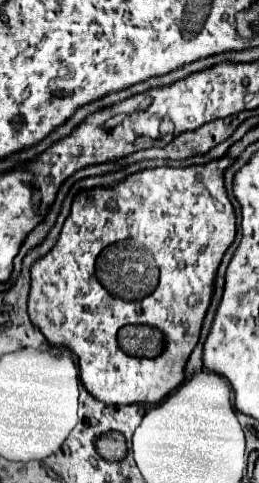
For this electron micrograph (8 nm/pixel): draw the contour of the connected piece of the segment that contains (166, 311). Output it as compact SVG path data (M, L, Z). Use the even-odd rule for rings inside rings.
M224 155L220 159L214 159L206 165L190 165L190 167L180 167L180 169L174 169L174 167L154 167L154 169L142 169L138 173L132 173L128 175L124 181L120 181L118 185L114 187L94 187L94 189L84 189L80 191L74 201L72 201L72 209L70 209L70 215L68 219L64 221L64 227L62 227L62 233L56 241L56 245L44 255L40 257L32 269L30 269L30 275L32 275L32 289L30 289L30 299L28 299L28 315L32 319L32 323L44 333L44 337L48 339L50 345L66 345L70 349L70 353L74 353L78 357L78 367L80 367L80 379L84 383L84 387L96 397L100 399L102 403L106 405L132 405L132 403L160 403L170 391L174 391L182 379L184 379L184 365L192 353L192 349L196 347L198 343L198 337L200 337L200 327L202 327L202 319L206 315L206 309L210 305L210 297L212 297L212 291L214 287L210 285L210 277L216 275L216 269L220 265L220 259L224 255L224 251L228 249L228 245L234 241L234 235L236 235L236 217L234 217L234 209L230 205L230 199L226 197L226 189L224 189L224 169L230 165L230 157ZM126 239L134 239L134 241L140 241L152 255L154 255L154 261L160 269L160 283L158 287L154 289L154 293L146 295L144 299L136 297L136 299L120 299L120 297L114 297L112 293L108 293L102 283L96 279L96 271L94 271L94 263L96 263L96 257L100 255L100 251L116 241L126 241ZM122 325L150 325L150 327L160 327L160 333L164 337L164 349L160 355L156 357L130 357L126 355L122 349L118 349L118 343L116 343L116 333Z

